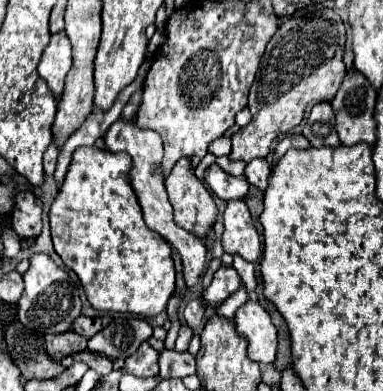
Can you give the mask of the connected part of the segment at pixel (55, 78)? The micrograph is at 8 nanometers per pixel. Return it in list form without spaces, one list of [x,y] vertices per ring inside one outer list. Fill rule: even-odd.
[[[64,31],[52,35],[48,47],[42,53],[40,65],[38,65],[38,75],[46,81],[50,93],[58,101],[62,91],[64,91],[64,79],[66,73],[70,71],[72,65],[72,51],[70,51],[70,41]]]

